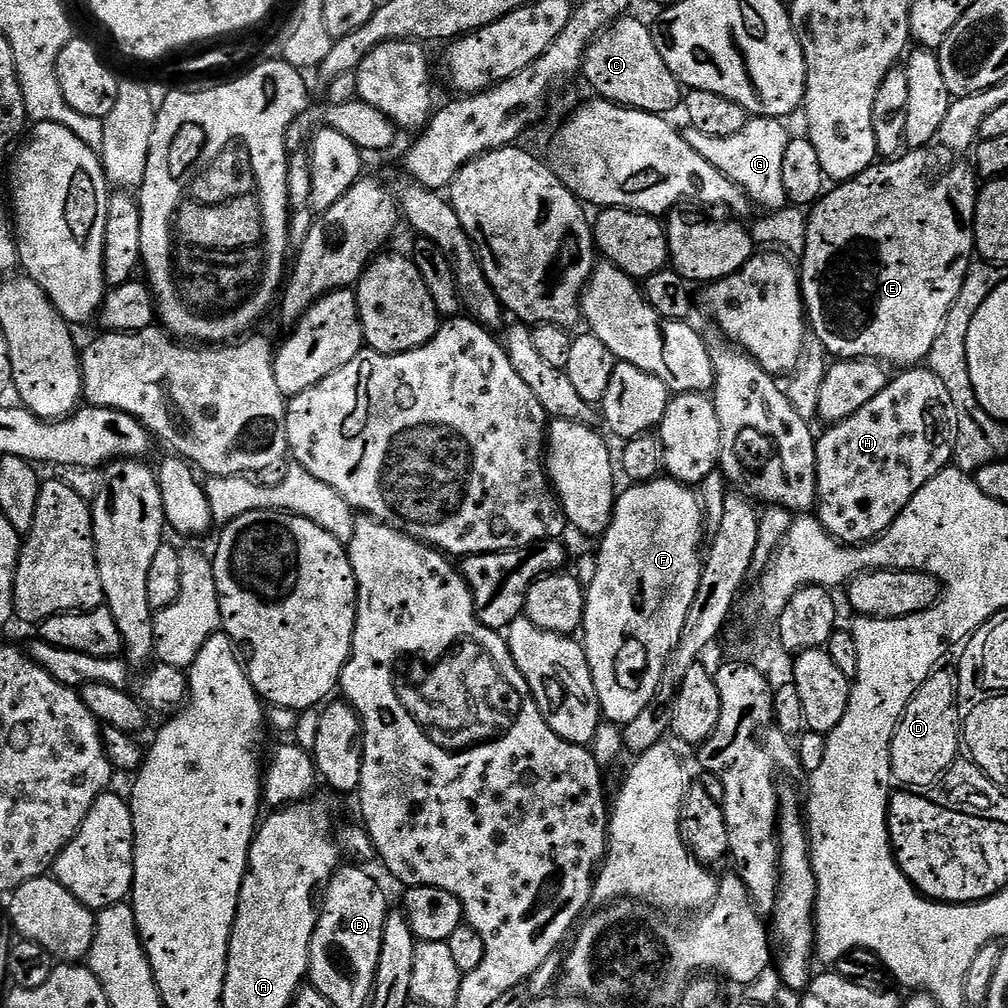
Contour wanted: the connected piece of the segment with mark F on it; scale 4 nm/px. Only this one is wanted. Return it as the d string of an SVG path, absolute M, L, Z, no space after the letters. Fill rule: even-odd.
M657 478L633 483L619 493L616 504L612 507L612 521L608 523L608 529L599 537L600 553L596 556L596 573L592 581L587 581L586 595L584 597L584 627L582 629L582 643L584 653L588 659L588 665L594 678L594 690L598 694L598 702L603 719L609 724L623 726L634 722L638 713L654 698L654 690L658 690L658 678L662 678L662 670L668 661L668 655L672 653L672 647L678 642L682 634L682 626L686 626L686 610L690 610L690 602L694 602L694 590L698 590L698 578L702 567L702 544L700 548L700 504L691 487L680 484L671 478Z

